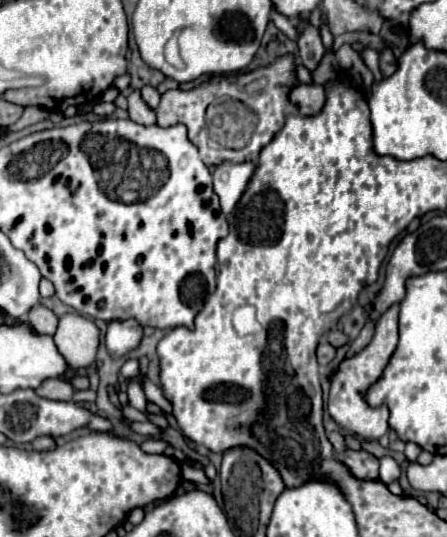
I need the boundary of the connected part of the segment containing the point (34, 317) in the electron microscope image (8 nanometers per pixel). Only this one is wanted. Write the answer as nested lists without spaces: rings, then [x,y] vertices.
[[[36,304],[30,312],[28,312],[28,320],[30,320],[30,324],[40,332],[40,334],[54,334],[54,330],[56,330],[56,326],[58,326],[58,318],[56,318],[56,314],[50,310],[50,308],[46,308],[46,306],[42,306],[42,304]]]

